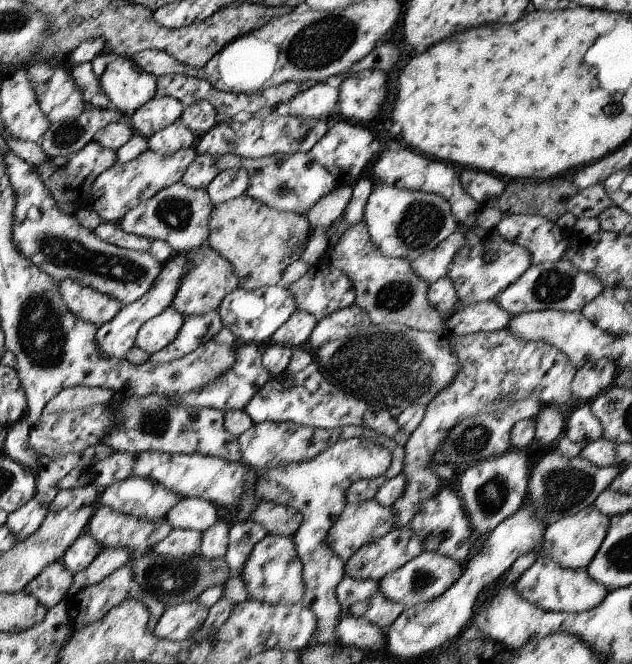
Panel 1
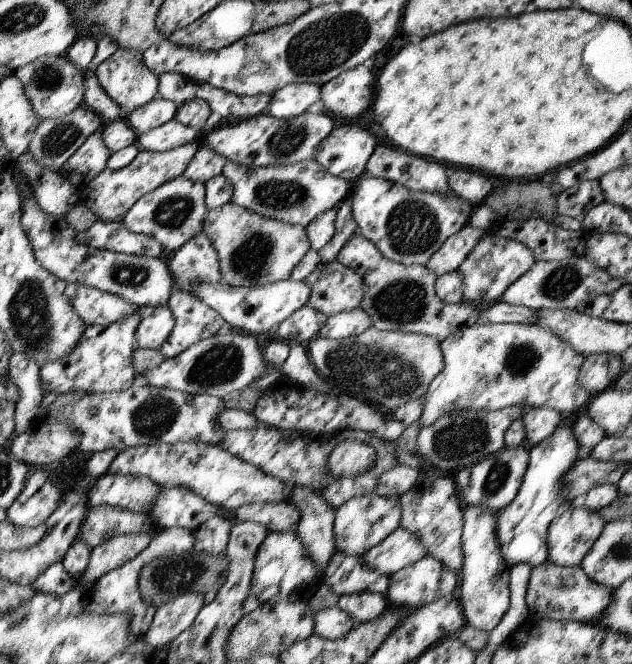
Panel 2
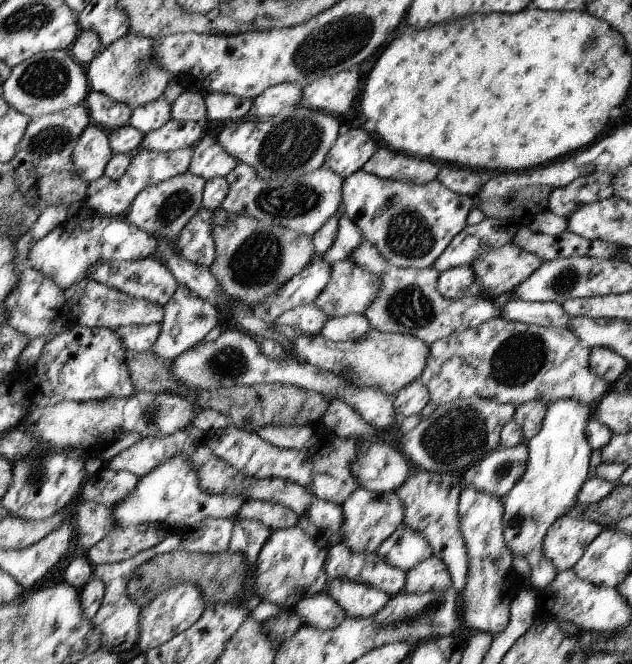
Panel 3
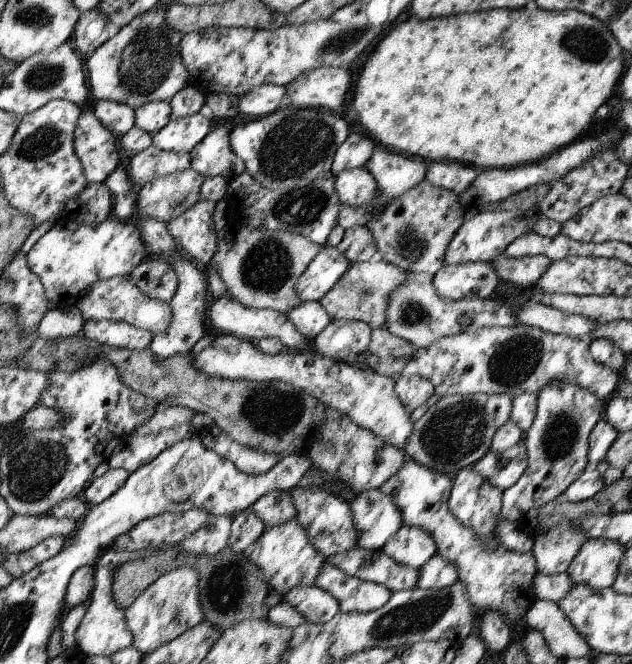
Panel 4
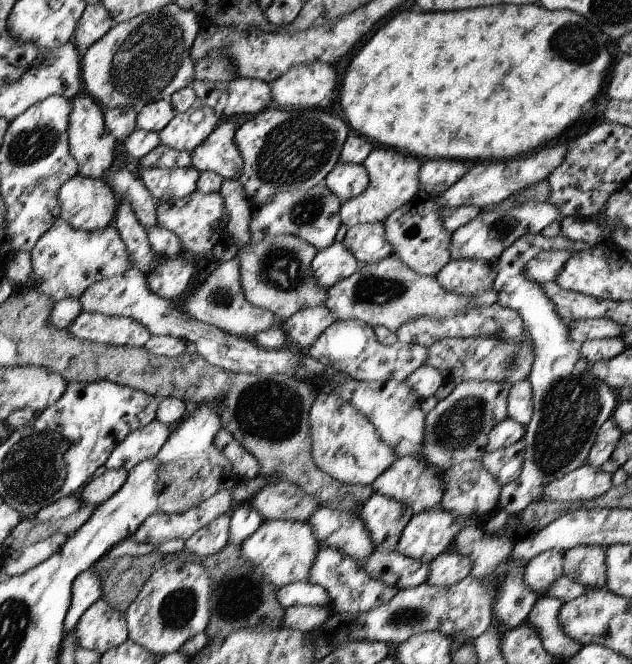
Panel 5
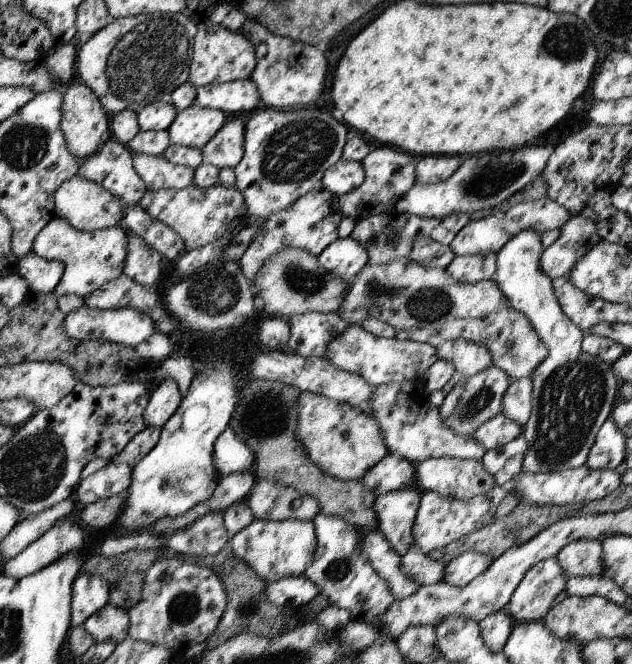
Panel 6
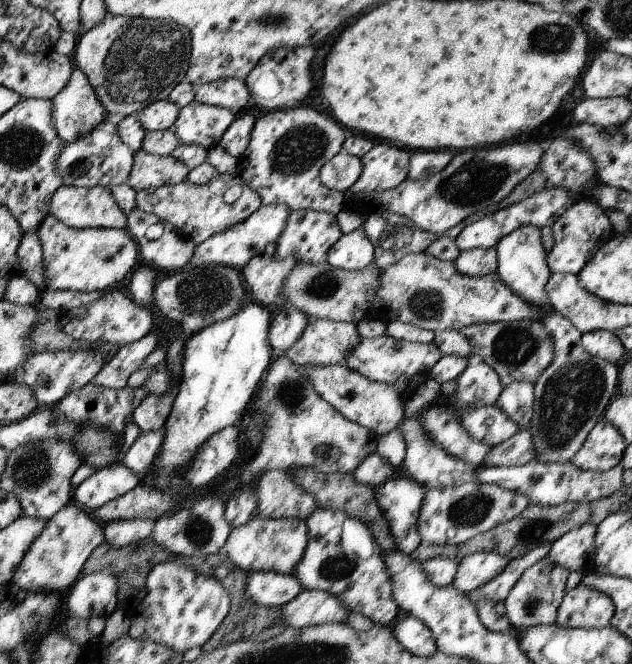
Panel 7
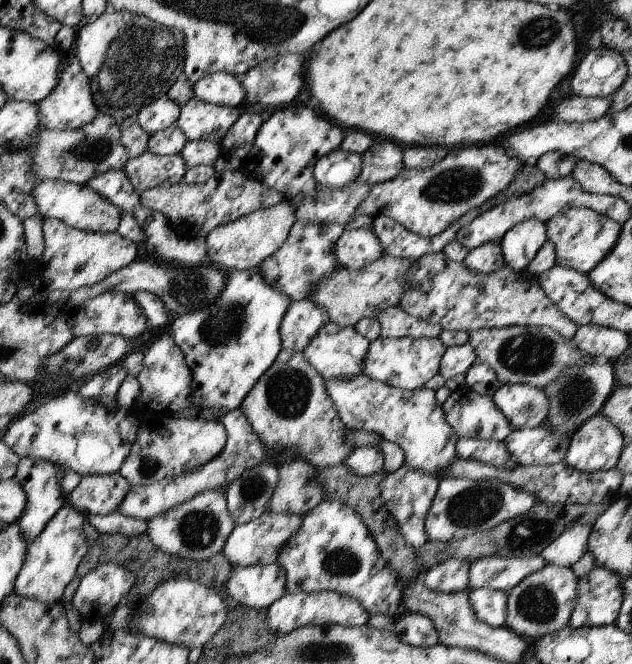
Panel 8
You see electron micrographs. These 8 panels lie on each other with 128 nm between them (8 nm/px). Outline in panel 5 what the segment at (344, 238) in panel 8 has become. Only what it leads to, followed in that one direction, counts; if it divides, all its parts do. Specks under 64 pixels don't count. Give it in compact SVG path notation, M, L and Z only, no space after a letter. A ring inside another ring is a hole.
M334 241L330 246L317 251L310 270L316 282L324 290L328 290L337 282L354 274L360 265L343 242Z

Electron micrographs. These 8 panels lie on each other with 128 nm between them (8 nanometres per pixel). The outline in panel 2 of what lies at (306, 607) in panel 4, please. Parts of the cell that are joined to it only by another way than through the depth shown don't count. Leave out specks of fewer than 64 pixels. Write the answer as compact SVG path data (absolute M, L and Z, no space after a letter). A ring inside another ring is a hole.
M340 607L318 610L314 622L314 633L330 640L348 636L356 626L353 618Z

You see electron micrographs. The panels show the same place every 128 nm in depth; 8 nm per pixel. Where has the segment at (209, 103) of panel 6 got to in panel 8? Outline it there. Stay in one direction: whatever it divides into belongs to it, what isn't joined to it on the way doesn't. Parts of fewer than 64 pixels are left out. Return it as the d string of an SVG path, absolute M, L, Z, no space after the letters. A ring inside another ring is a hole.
M214 72L193 83L193 94L202 102L232 108L238 107L246 98L239 79L225 72Z

